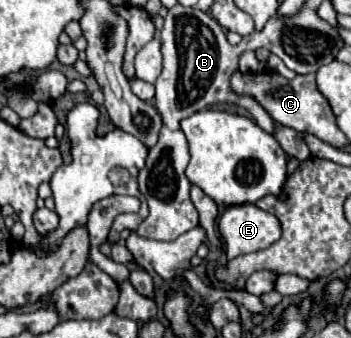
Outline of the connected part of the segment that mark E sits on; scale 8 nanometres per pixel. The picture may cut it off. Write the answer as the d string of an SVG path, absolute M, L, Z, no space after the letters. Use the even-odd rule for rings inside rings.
M252 203L226 207L220 215L218 229L224 239L228 259L266 249L282 237L280 221Z

